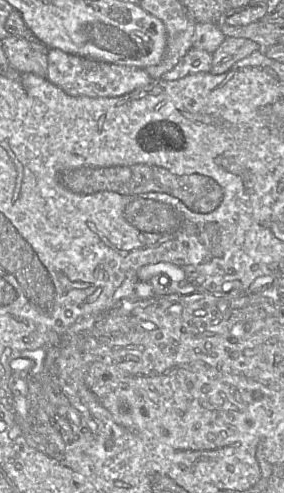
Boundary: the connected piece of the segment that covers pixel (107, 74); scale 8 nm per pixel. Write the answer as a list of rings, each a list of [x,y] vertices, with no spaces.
[[[50,48],[48,51],[46,79],[70,96],[91,98],[123,96],[153,81],[142,68],[96,61],[68,54],[56,48]]]

